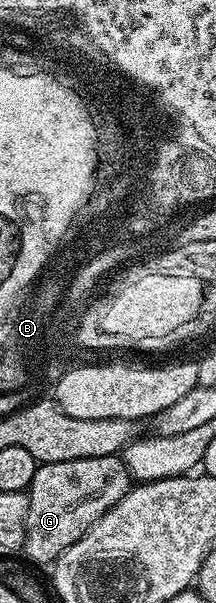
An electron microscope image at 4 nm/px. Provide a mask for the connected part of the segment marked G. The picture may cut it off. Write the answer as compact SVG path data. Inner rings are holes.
M95 456L83 460L63 460L62 462L42 462L37 467L35 476L28 488L29 503L27 504L27 524L25 525L25 545L23 554L30 558L30 563L48 567L57 561L57 557L75 540L79 540L97 523L104 514L131 489L129 470L124 461L117 456Z

